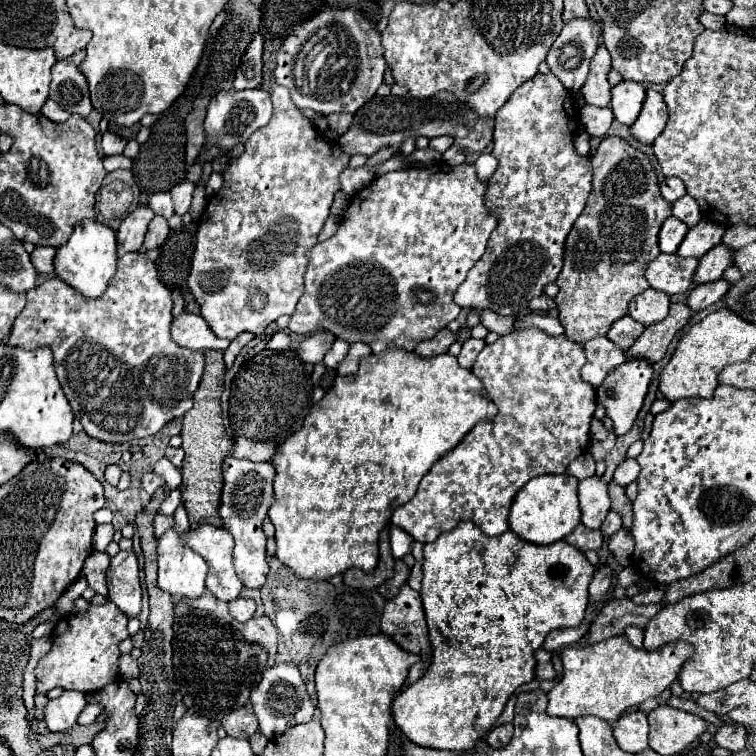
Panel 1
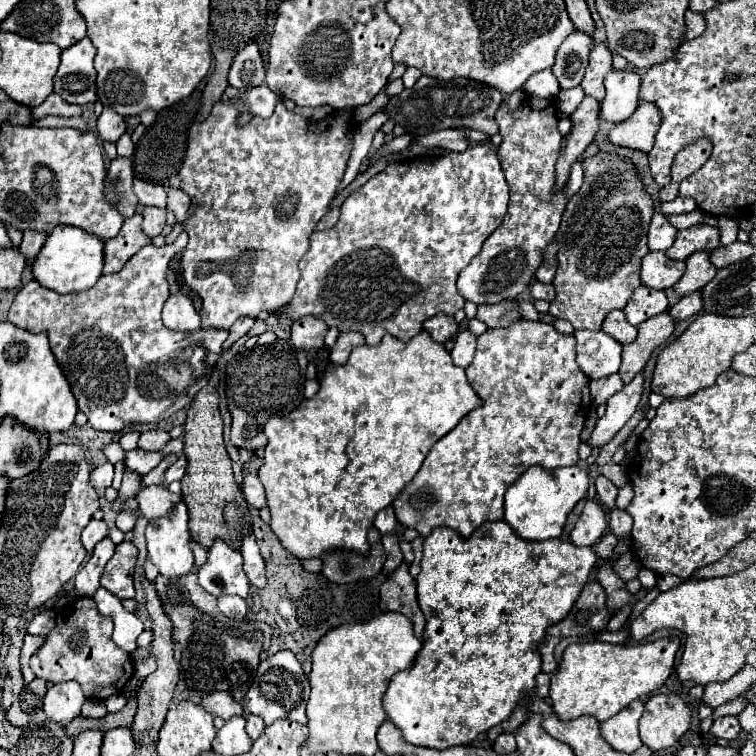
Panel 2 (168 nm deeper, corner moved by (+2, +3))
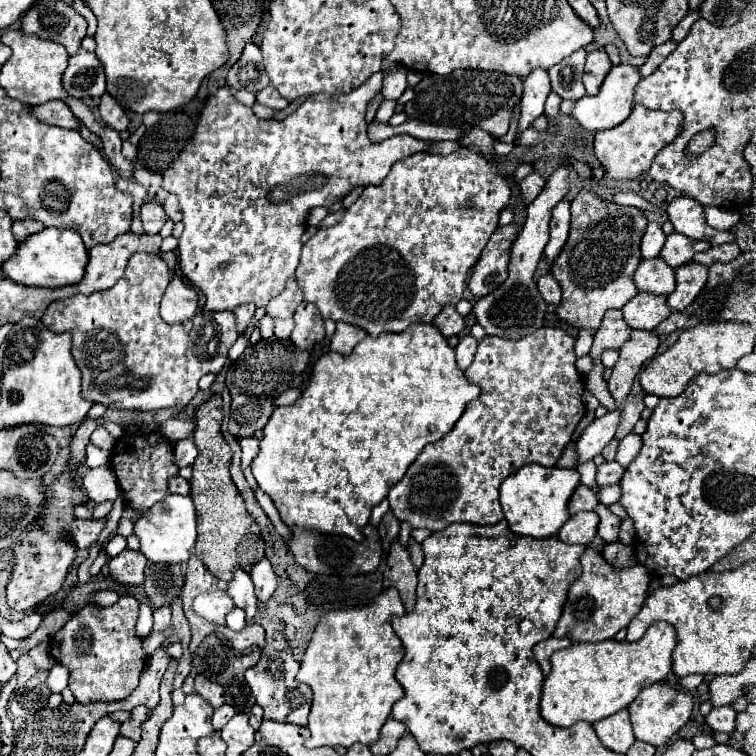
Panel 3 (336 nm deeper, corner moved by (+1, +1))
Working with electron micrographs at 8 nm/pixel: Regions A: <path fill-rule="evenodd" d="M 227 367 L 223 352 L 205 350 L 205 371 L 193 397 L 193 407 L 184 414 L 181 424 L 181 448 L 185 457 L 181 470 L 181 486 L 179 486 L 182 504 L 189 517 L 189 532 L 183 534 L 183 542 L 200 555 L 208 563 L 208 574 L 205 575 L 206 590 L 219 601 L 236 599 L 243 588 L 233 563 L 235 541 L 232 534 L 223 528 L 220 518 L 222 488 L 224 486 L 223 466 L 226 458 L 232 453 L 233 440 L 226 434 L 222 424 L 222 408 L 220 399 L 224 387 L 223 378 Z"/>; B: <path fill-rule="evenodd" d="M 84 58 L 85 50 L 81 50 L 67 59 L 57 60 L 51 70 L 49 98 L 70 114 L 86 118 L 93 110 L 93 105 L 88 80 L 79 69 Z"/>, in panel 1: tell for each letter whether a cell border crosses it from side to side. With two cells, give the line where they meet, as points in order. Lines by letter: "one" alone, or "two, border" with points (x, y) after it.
A: two, border (190, 528), (195, 528), (205, 523), (222, 528)
B: one

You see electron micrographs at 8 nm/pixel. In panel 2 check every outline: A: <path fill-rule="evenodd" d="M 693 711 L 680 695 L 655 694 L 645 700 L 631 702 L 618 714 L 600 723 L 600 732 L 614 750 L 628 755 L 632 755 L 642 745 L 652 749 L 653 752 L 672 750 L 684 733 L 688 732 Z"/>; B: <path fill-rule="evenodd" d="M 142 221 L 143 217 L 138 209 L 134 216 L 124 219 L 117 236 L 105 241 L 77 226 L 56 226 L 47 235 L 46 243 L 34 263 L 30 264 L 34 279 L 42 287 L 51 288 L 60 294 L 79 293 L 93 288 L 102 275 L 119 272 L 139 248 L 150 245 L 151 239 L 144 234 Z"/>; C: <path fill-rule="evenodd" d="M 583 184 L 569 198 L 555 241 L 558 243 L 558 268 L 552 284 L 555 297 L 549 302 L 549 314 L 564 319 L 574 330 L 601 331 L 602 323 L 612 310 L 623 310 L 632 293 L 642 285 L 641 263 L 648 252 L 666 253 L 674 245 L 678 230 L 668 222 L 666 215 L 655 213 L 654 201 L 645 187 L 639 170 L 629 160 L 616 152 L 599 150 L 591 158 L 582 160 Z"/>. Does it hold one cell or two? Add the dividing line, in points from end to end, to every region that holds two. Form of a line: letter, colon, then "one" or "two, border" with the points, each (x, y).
A: two, border (644, 700), (643, 714), (639, 719), (638, 727), (639, 737), (643, 744)
B: two, border (104, 241), (103, 258), (103, 274)
C: two, border (655, 213), (650, 218), (647, 232), (646, 242), (650, 250)

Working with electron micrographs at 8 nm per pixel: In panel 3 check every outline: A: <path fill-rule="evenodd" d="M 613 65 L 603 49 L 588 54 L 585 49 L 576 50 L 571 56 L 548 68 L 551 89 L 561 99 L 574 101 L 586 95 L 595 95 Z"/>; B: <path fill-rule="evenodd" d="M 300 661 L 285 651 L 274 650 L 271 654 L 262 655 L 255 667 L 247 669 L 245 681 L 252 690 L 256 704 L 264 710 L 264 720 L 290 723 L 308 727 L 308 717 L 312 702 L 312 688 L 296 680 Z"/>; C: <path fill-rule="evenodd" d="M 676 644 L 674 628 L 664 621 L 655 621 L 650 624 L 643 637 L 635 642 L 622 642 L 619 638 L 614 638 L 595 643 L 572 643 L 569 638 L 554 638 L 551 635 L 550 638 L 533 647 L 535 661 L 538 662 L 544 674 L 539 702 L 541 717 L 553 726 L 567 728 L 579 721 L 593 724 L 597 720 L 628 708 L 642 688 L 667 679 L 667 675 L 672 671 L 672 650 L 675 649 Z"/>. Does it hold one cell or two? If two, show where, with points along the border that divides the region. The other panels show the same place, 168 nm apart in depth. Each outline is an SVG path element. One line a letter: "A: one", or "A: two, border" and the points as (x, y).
A: two, border (587, 54), (581, 76), (586, 94)
B: one
C: two, border (572, 643), (556, 650), (549, 657), (550, 669), (544, 677)

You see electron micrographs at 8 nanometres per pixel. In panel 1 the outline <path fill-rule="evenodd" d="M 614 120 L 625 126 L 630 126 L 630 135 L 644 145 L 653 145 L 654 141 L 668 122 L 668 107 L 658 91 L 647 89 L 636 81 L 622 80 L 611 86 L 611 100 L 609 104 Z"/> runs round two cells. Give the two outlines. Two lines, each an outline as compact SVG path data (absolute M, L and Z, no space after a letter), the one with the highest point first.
M622 80L611 86L609 107L612 109L614 120L625 126L634 124L642 110L646 94L647 88L636 81Z
M647 89L642 110L636 122L629 127L630 135L644 145L653 145L654 141L668 122L668 107L658 91Z

